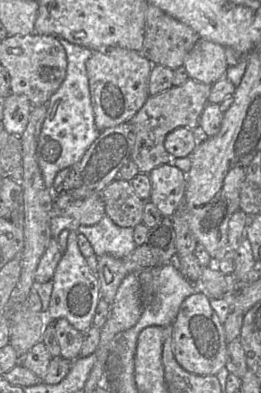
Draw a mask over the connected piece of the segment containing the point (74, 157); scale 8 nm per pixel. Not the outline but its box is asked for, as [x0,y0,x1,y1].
[37,38,99,190]

